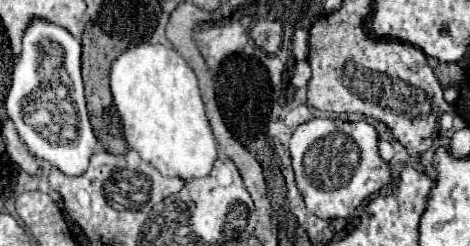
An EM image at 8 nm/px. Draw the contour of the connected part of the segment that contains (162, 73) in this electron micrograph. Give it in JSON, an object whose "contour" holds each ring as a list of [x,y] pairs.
{"contour":[[[140,43],[136,47],[126,49],[110,67],[110,89],[112,89],[114,105],[122,119],[124,137],[128,145],[136,149],[144,161],[154,165],[162,175],[170,175],[170,177],[176,175],[182,177],[184,181],[194,177],[204,177],[210,173],[218,157],[216,139],[212,135],[204,111],[196,75],[178,51],[158,43]]]}

